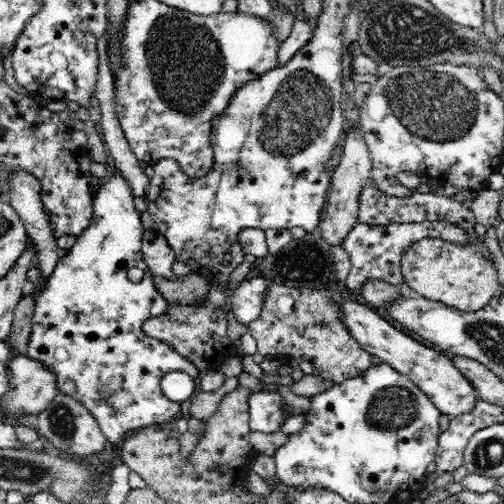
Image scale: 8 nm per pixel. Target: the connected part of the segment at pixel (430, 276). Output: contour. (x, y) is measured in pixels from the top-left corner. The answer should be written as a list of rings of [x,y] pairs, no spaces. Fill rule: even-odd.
[[[442,238],[414,242],[401,258],[401,273],[403,282],[420,296],[469,313],[482,309],[501,290],[489,249],[473,239],[468,246],[456,246]]]

